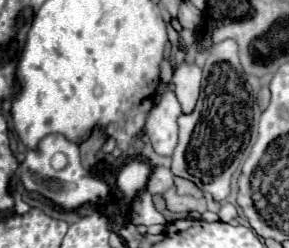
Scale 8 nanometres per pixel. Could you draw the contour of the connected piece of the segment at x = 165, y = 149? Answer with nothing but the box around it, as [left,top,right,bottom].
[144,91,182,157]

